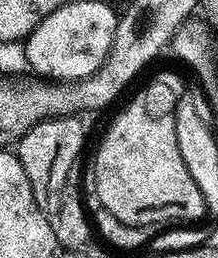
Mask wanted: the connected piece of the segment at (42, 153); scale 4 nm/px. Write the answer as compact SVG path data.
M78 117L46 119L24 133L16 144L18 160L20 165L24 165L24 173L28 173L28 181L32 181L32 197L36 197L40 213L56 217L61 211L68 169L71 168L72 161L83 158L82 146L86 143L86 131L82 128L82 121Z

